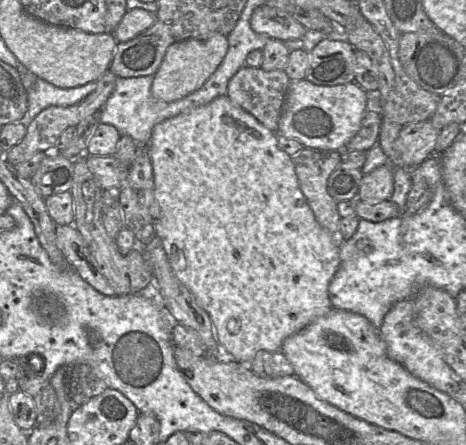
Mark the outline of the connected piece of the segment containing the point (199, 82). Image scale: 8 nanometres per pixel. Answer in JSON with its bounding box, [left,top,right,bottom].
[152,33,227,103]

